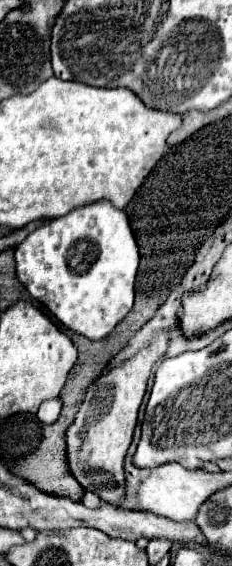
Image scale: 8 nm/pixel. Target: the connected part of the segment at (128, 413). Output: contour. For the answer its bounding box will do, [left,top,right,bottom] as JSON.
[65,331,169,505]

